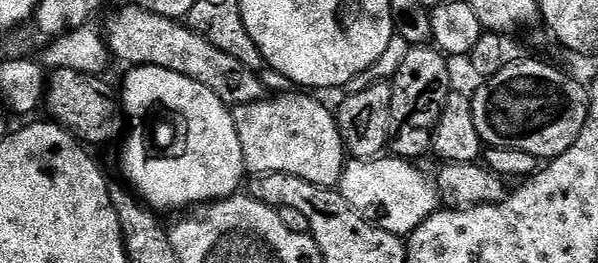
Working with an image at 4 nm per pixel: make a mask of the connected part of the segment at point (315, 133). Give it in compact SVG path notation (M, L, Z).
M299 90L291 91L295 92L289 93L288 96L275 96L272 100L264 98L233 109L246 171L251 174L293 174L293 178L305 178L305 182L313 182L313 186L335 188L343 173L343 166L349 159L339 132L336 113L331 108L327 109L321 101L314 100L311 97L314 95L304 94Z

